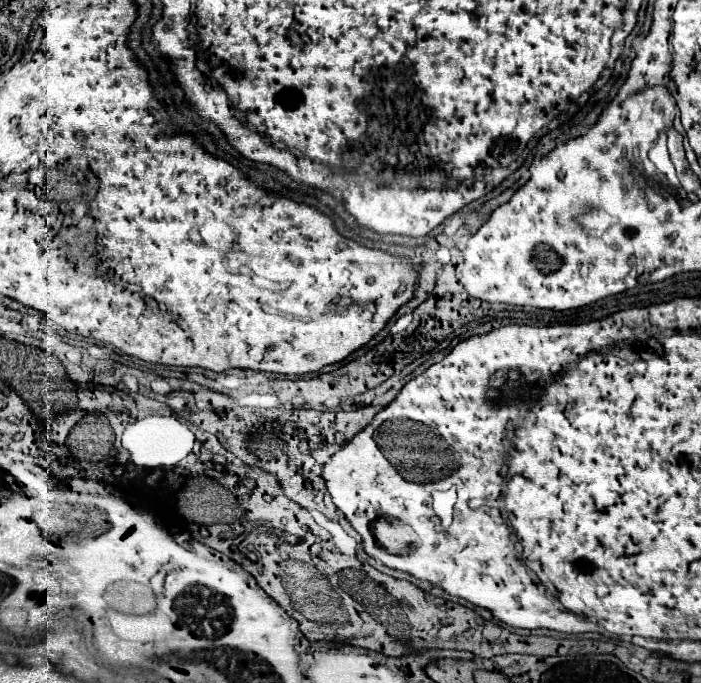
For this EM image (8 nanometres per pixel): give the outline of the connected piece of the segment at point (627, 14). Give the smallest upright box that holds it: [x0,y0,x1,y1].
[615,10,638,33]

